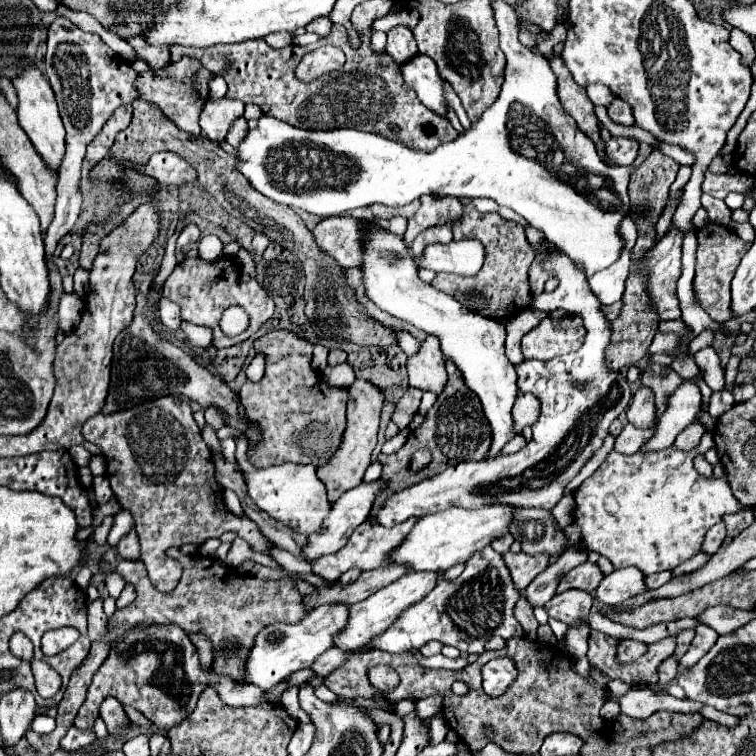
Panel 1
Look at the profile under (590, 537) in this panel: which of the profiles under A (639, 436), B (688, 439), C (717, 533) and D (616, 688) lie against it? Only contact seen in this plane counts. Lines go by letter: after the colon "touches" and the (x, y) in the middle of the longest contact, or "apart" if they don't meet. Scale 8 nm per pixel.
A: touches (624, 453)
B: touches (692, 449)
C: touches (707, 531)
D: apart

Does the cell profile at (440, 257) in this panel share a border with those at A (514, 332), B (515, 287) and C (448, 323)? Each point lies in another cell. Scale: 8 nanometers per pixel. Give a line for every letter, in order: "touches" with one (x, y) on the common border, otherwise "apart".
A: apart
B: touches (482, 263)
C: touches (415, 264)

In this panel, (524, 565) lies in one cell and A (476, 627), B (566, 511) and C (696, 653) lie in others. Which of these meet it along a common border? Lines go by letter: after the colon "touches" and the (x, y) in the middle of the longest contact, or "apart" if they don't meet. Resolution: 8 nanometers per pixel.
A: touches (510, 573)
B: apart
C: apart

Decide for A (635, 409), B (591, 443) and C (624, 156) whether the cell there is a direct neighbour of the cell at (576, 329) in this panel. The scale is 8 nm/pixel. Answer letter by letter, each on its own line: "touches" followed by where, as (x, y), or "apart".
A: apart
B: touches (570, 351)
C: apart

